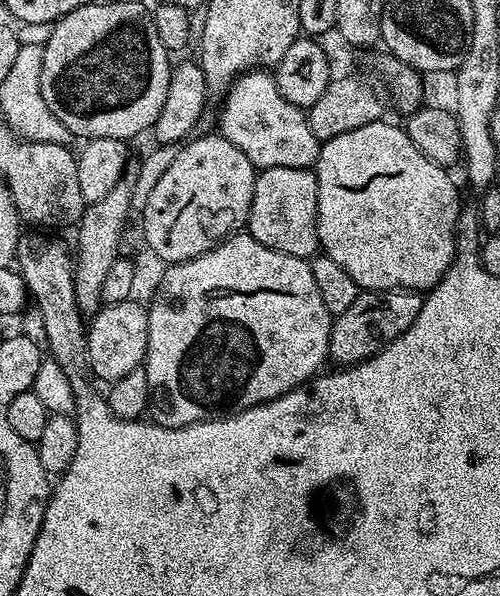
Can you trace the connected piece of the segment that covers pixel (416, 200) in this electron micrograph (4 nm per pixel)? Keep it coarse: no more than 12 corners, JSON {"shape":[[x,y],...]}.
{"shape":[[400,124],[321,146],[317,240],[365,291],[438,285],[461,197]]}

